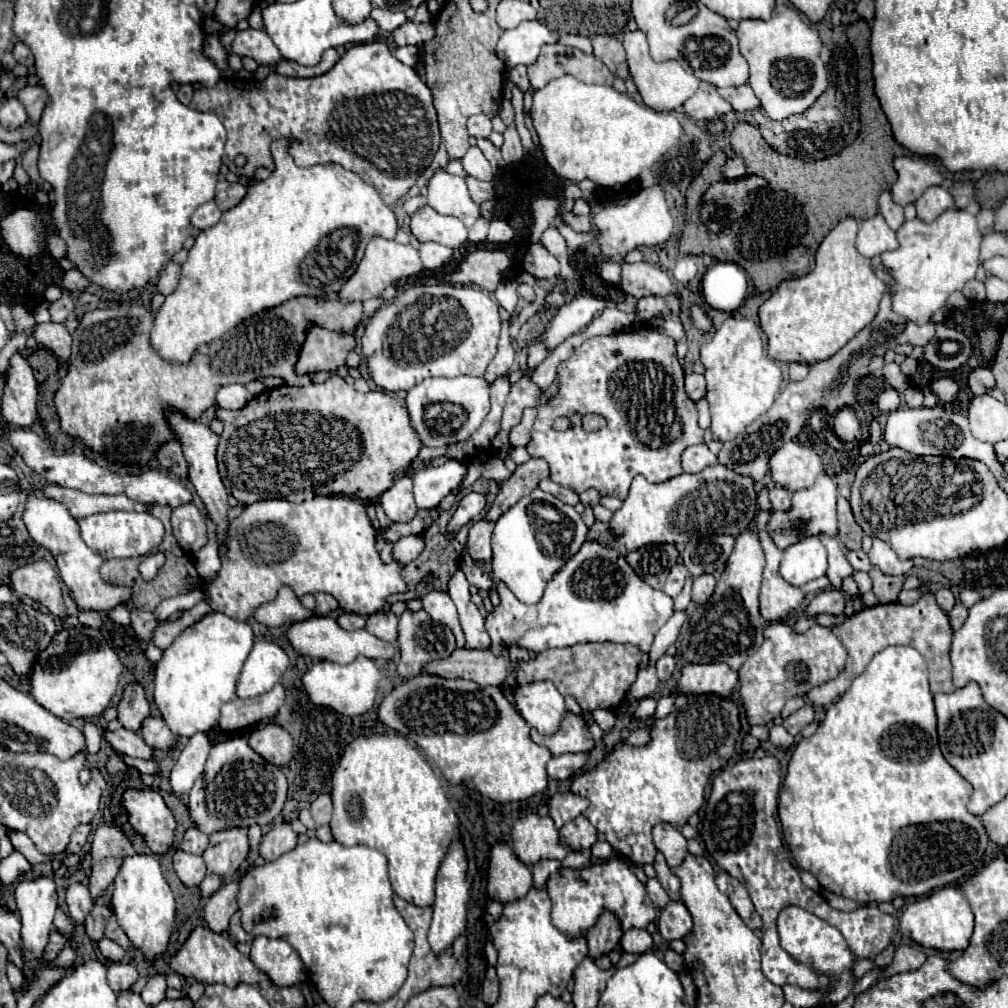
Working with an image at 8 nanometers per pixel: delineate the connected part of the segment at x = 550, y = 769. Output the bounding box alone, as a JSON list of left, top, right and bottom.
[547,753,589,781]

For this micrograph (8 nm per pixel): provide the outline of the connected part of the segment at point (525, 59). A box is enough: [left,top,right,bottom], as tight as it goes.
[495,21,557,101]

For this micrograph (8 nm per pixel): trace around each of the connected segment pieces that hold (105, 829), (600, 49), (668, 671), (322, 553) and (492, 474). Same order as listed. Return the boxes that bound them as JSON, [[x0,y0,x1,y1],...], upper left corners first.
[[89,823,133,897],[593,33,629,79],[657,655,675,679],[199,495,407,621],[482,459,511,483]]

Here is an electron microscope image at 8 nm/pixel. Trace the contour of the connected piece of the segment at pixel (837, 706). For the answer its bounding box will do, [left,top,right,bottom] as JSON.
[779,647,987,901]

